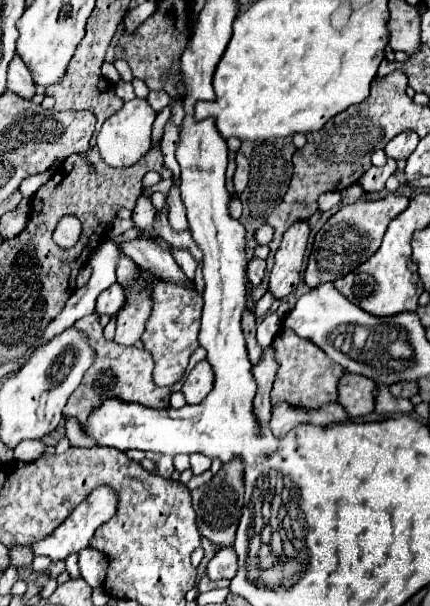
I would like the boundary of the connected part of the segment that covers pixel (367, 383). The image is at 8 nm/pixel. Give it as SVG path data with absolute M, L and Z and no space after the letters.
M344 374L338 380L338 404L348 412L348 416L366 416L374 412L376 384L370 378L360 378L358 374Z

